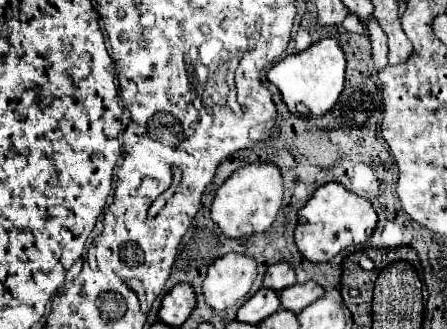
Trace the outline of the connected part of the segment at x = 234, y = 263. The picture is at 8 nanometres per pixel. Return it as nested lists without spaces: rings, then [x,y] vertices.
[[[226,253],[224,257],[218,257],[202,283],[206,303],[216,311],[236,305],[250,291],[256,269],[256,259],[244,253]]]

